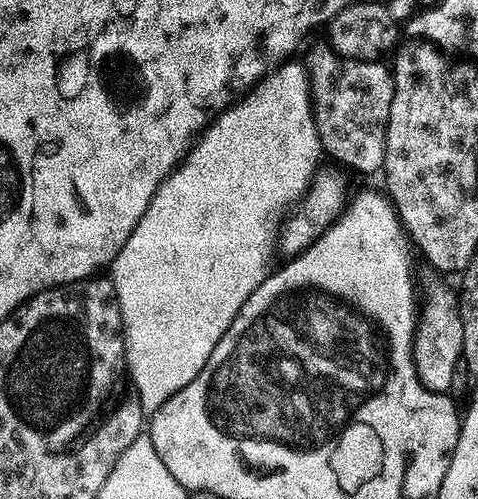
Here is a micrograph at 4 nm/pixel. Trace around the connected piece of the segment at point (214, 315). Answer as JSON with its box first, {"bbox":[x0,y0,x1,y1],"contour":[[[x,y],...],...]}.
{"bbox":[112,60,324,414],"contour":[[[287,60],[281,66],[265,74],[257,84],[241,95],[240,100],[226,107],[217,118],[211,121],[205,130],[197,135],[196,141],[186,151],[181,162],[166,175],[152,196],[144,216],[136,224],[132,236],[120,248],[112,263],[112,281],[116,288],[118,307],[121,310],[123,338],[126,348],[126,369],[130,375],[131,385],[138,394],[143,413],[153,414],[159,410],[172,395],[191,383],[204,368],[212,348],[224,336],[232,320],[244,308],[248,296],[260,288],[260,284],[272,273],[274,249],[280,246],[280,235],[288,215],[306,197],[316,175],[319,173],[318,161],[324,158],[322,141],[314,123],[314,107],[310,104],[310,75],[301,61]]]}

